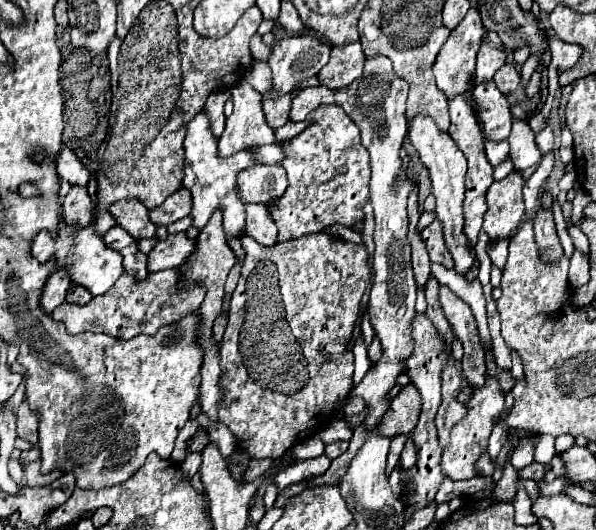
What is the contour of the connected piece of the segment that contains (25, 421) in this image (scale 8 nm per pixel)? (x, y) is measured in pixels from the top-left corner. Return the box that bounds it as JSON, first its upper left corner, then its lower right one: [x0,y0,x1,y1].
[17,401,37,445]

